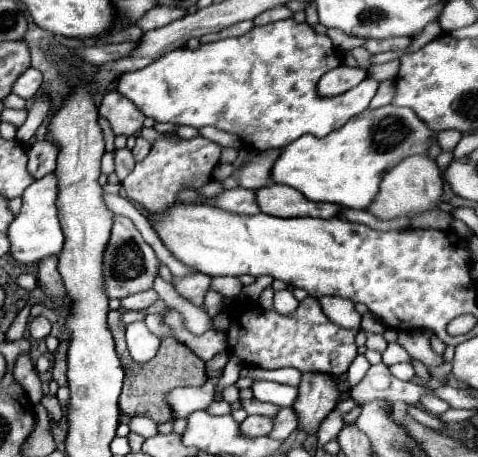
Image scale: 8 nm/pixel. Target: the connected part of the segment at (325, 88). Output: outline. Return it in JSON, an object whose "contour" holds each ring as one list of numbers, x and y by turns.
{"contour":[[341,65,321,77,321,81,317,85,317,93,321,97,337,97,337,95,353,89,355,85,359,85,365,77,367,77,367,73,363,69,351,69,351,67]]}

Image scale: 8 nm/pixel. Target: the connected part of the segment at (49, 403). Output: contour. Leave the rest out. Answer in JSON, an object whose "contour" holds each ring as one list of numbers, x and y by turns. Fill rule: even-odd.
{"contour":[[45,397,45,399,43,399,43,407,47,409,47,413,49,413,49,417,53,419,53,423,57,423,57,421,61,419,63,411,61,411,61,405,59,405,57,397]]}

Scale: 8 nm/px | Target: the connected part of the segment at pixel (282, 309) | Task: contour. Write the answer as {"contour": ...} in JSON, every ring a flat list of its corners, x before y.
{"contour":[[291,289,275,293,275,311,277,313,281,313,281,315,293,315,297,307,299,307,299,301,293,297]]}

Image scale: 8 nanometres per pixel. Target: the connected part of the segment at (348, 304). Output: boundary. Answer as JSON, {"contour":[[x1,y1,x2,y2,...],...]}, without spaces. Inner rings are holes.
{"contour":[[321,297,321,307,325,311,325,315,341,325,343,329,353,329,353,331,361,331,361,315,353,309,353,301,341,299,341,297]]}

